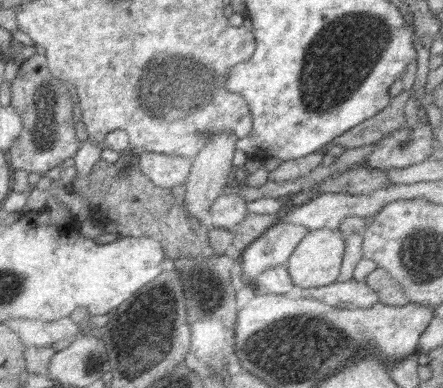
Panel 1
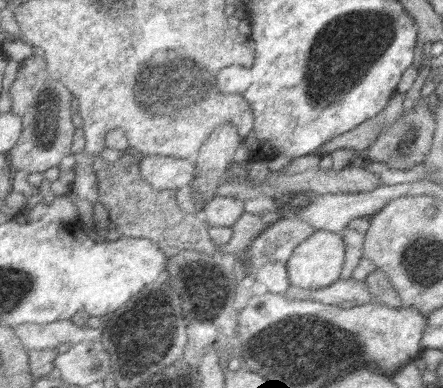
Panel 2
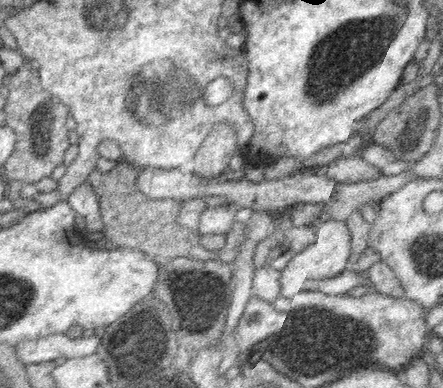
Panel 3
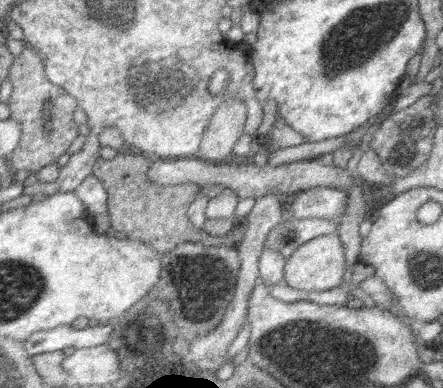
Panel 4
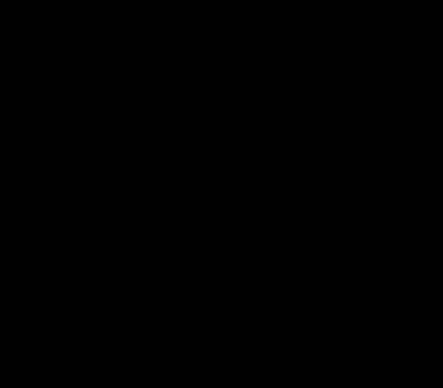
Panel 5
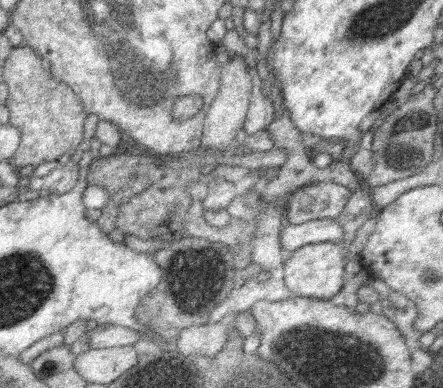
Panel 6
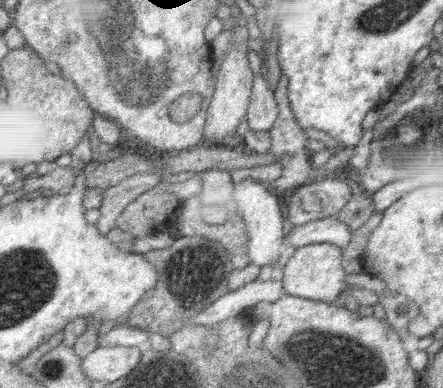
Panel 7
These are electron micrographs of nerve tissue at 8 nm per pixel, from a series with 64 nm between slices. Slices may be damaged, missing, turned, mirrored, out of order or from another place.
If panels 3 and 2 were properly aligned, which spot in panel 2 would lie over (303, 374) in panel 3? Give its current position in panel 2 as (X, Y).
(297, 385)

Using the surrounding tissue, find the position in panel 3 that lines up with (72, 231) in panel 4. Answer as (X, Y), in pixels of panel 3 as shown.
(66, 242)

